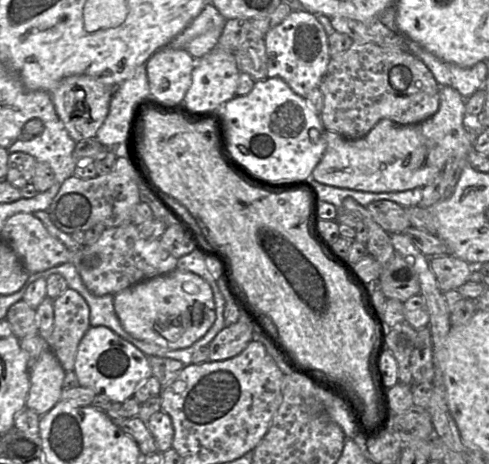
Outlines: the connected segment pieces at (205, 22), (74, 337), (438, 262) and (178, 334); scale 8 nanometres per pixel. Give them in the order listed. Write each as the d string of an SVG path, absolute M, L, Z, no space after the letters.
M209 2L168 46L186 49L195 60L199 60L217 47L225 22L226 19Z
M67 288L53 300L54 325L47 346L63 369L73 371L78 345L90 328L90 309L82 295Z
M453 255L430 257L429 265L442 292L465 284L473 269L473 265Z
M178 268L116 293L114 309L123 328L134 338L169 350L194 344L208 332L216 318L211 286L197 274Z

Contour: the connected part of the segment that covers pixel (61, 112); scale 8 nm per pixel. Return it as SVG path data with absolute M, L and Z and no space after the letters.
M72 75L64 78L49 91L58 116L74 141L80 142L96 137L109 113L115 86L86 75Z

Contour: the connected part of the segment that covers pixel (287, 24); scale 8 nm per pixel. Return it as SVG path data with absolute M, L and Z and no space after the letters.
M293 10L279 25L265 34L268 77L279 77L298 95L305 98L314 89L319 88L322 77L327 71L331 59L328 35L314 13L308 10Z

